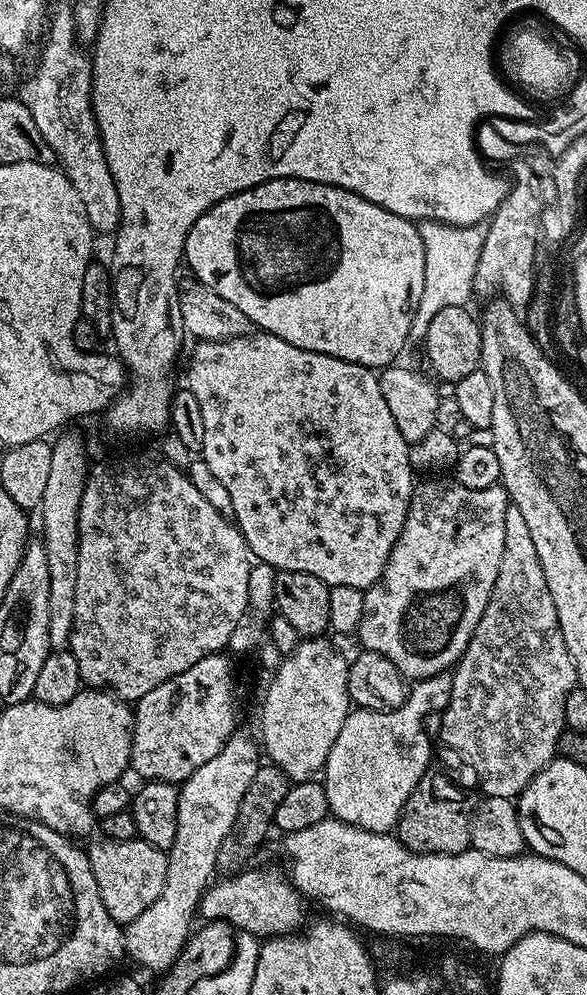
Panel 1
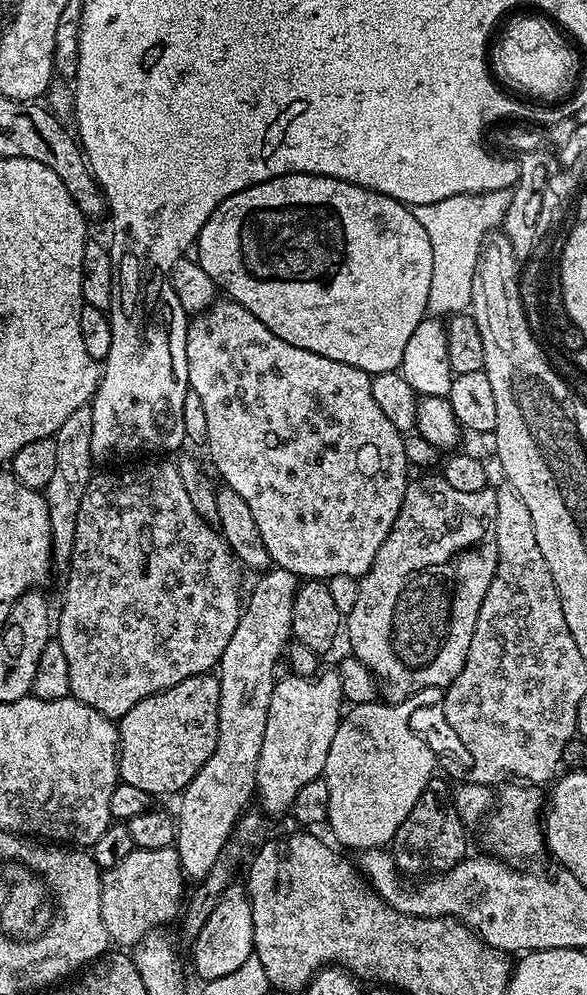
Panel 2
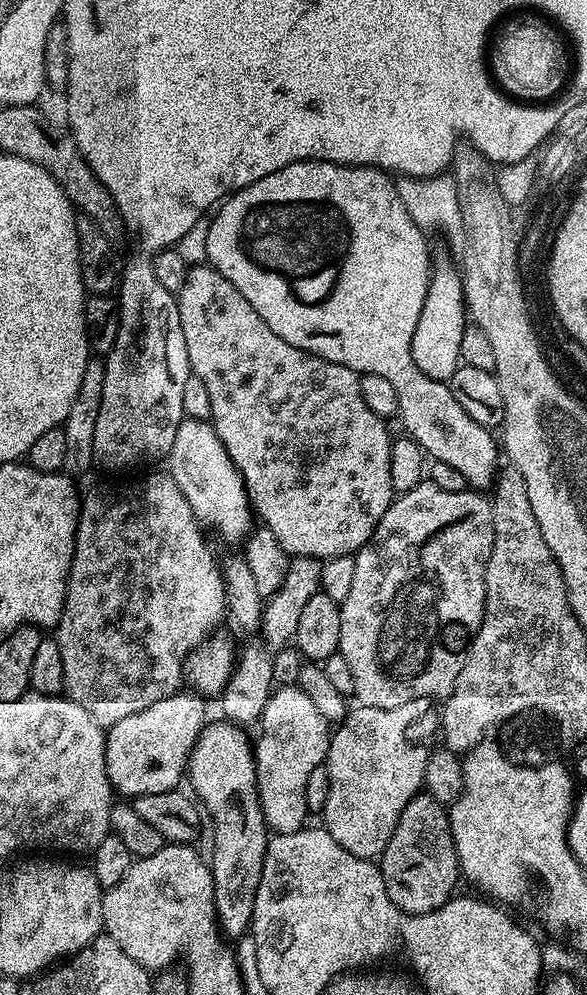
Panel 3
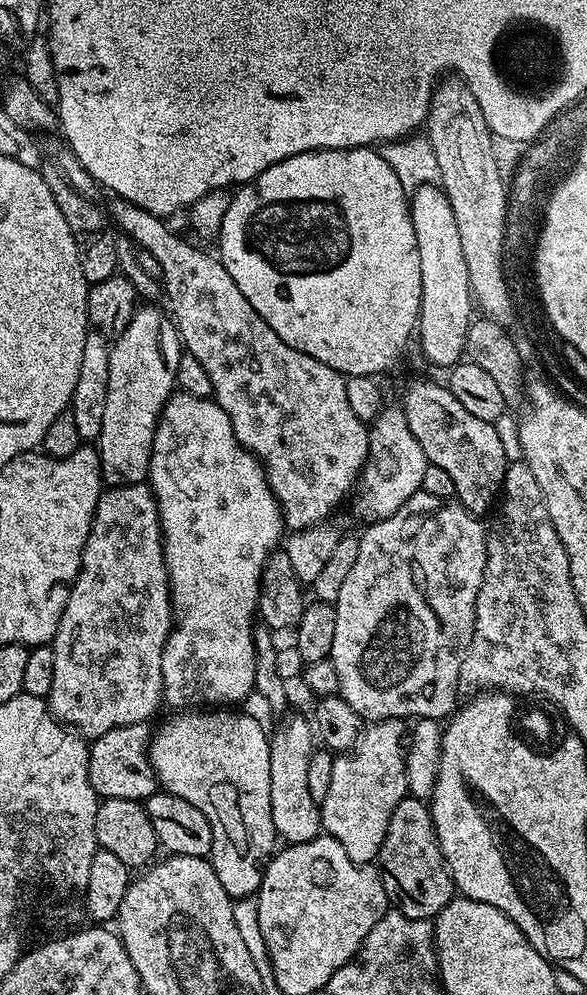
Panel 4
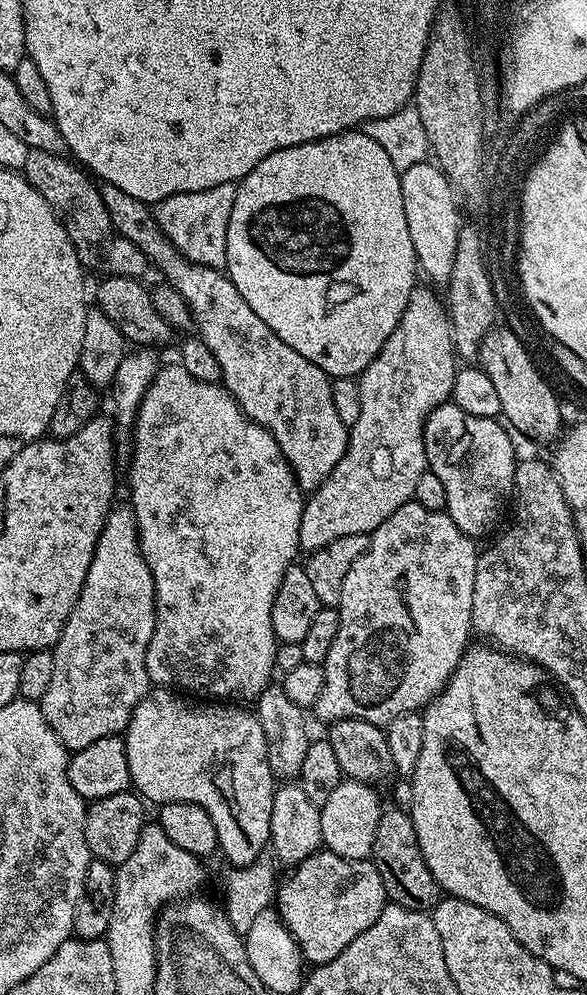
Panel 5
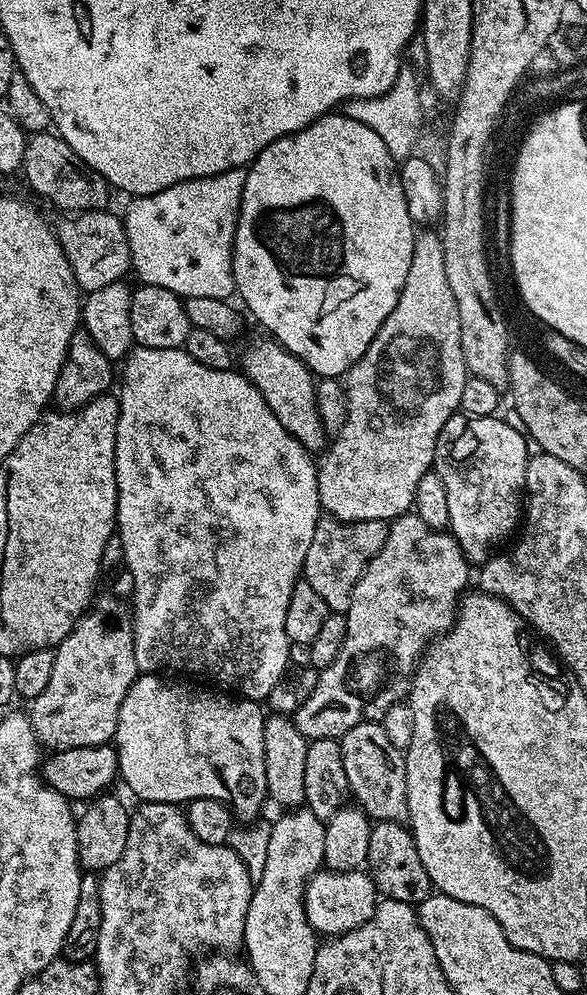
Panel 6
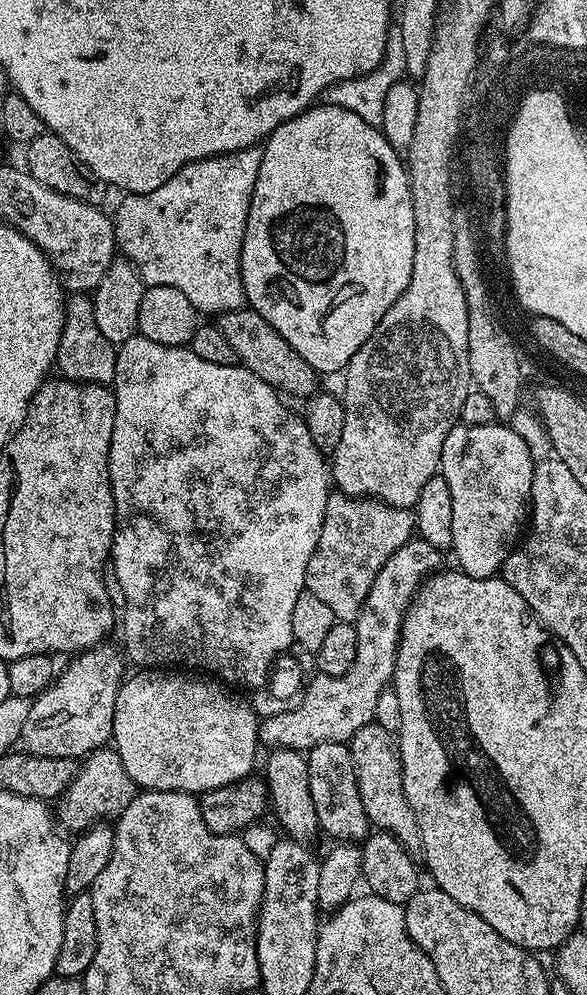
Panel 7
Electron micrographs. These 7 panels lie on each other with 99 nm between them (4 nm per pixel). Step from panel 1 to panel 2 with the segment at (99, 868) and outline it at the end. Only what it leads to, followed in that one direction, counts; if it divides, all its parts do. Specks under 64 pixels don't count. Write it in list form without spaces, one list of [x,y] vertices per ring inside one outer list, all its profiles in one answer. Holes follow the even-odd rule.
[[[175,847],[158,850],[137,848],[135,852],[126,854],[118,866],[107,869],[100,877],[102,922],[109,941],[128,950],[161,926],[168,926],[164,924],[170,923],[175,916],[177,919],[181,911],[186,896],[184,884],[186,877],[180,868]]]

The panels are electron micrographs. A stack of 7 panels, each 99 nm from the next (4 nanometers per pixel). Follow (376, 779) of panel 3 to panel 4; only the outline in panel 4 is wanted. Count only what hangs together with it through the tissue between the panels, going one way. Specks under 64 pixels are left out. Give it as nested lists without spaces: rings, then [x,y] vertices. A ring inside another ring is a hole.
[[[382,720],[369,723],[360,733],[355,748],[337,755],[330,770],[330,790],[326,790],[326,798],[320,806],[320,823],[323,831],[342,842],[342,850],[350,854],[357,866],[364,866],[377,859],[380,847],[386,838],[386,828],[390,826],[390,814],[394,814],[394,806],[402,802],[408,795],[406,766],[406,726],[401,720]]]

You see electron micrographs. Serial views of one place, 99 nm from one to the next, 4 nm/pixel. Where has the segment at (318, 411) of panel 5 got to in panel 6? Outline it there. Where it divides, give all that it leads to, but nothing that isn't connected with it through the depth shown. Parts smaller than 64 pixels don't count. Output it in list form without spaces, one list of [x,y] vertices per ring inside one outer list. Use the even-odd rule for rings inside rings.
[[[260,336],[254,337],[244,352],[243,375],[260,391],[262,398],[266,398],[266,406],[274,410],[274,418],[278,418],[278,422],[286,426],[288,433],[298,438],[298,442],[302,442],[307,452],[319,453],[325,447],[326,433],[322,426],[322,418],[318,418],[316,380],[313,372],[297,356],[287,352],[281,344],[277,344],[271,338]]]

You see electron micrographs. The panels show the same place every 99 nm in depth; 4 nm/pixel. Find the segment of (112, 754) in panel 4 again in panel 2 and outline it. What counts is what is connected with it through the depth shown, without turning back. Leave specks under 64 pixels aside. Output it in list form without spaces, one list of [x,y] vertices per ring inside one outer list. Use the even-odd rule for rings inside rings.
[[[205,674],[203,676],[191,676],[186,678],[186,682],[178,682],[178,686],[170,686],[170,690],[154,694],[150,698],[142,698],[142,702],[138,702],[138,706],[134,706],[134,710],[129,712],[118,721],[120,730],[120,780],[130,786],[138,786],[138,790],[146,790],[154,798],[160,796],[168,796],[179,794],[184,791],[185,786],[192,781],[194,774],[198,774],[198,770],[202,770],[202,766],[206,762],[206,758],[210,758],[210,754],[214,754],[214,746],[218,742],[218,694],[220,693],[220,681],[215,675]]]

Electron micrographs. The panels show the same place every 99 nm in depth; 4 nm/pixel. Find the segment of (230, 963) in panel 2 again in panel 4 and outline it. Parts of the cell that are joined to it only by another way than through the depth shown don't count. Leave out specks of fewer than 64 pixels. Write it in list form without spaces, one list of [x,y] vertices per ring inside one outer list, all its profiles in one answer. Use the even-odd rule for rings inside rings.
[[[220,708],[217,710],[204,710],[202,714],[199,712],[182,712],[166,721],[160,729],[153,731],[150,736],[148,745],[148,757],[152,763],[152,769],[156,775],[157,785],[163,791],[174,794],[178,798],[186,798],[186,802],[190,802],[190,806],[198,806],[198,810],[202,810],[202,814],[206,814],[206,822],[210,822],[210,830],[214,834],[214,842],[212,843],[212,855],[210,857],[214,870],[218,874],[218,882],[222,882],[222,890],[226,890],[226,894],[232,897],[233,901],[240,902],[243,896],[248,898],[255,897],[260,891],[260,883],[264,877],[264,867],[270,863],[274,853],[278,848],[278,837],[276,835],[276,827],[274,826],[274,818],[270,814],[270,736],[266,731],[264,733],[263,726],[252,716],[236,712],[240,710],[229,710]]]

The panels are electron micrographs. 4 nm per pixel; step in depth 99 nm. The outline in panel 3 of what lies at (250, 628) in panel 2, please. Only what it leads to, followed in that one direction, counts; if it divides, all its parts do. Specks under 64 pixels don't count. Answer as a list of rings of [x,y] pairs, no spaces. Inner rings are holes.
[[[293,556],[289,559],[286,570],[286,582],[273,596],[263,601],[261,614],[261,626],[258,638],[264,643],[264,648],[252,644],[249,648],[241,647],[238,652],[236,667],[232,670],[232,676],[226,682],[224,691],[218,697],[220,703],[219,714],[225,721],[237,726],[255,725],[260,716],[266,710],[268,699],[272,696],[274,685],[272,683],[272,658],[273,654],[280,651],[295,637],[298,630],[298,617],[310,598],[320,591],[321,561],[309,556]]]

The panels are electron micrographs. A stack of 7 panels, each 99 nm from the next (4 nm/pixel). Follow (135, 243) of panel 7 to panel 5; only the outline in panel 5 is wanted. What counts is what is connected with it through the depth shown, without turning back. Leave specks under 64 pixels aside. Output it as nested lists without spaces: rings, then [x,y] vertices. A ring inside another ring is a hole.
[[[236,184],[210,186],[210,190],[194,190],[174,194],[155,205],[154,215],[162,234],[192,264],[223,269],[226,265],[226,226],[230,226],[230,210],[234,210]]]

